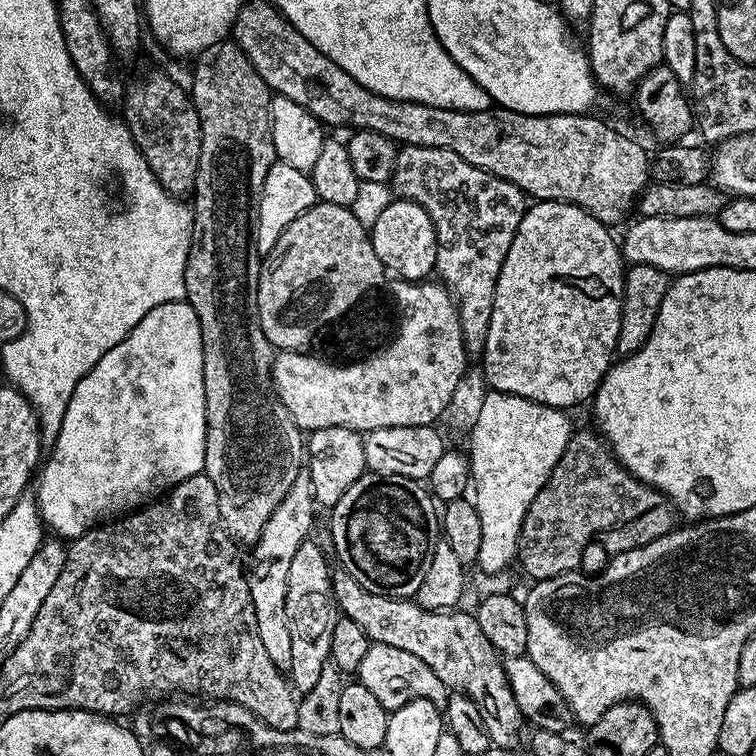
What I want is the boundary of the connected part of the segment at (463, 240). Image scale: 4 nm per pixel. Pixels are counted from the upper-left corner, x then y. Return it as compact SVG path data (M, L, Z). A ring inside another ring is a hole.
M404 146L397 151L390 187L399 199L418 202L418 206L422 206L426 214L430 214L430 222L434 222L436 231L435 275L439 283L447 288L452 299L456 301L458 318L464 335L464 349L470 354L483 353L486 334L490 330L490 310L494 306L494 290L498 282L498 274L510 250L510 242L514 242L518 222L522 222L526 211L524 191L514 186L514 182L506 182L506 178L498 178L458 158L458 154L450 150L418 146Z

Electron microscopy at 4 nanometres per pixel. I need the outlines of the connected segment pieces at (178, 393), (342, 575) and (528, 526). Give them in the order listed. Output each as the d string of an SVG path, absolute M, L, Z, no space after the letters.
M184 300L166 302L162 306L150 310L150 314L146 314L146 318L142 318L142 322L138 322L138 326L134 326L134 330L130 330L128 337L122 342L118 342L118 346L114 346L114 350L106 350L106 354L102 354L102 358L98 358L98 362L86 374L86 378L82 378L82 382L78 382L78 386L74 386L70 406L66 406L66 418L62 418L62 430L58 430L58 438L50 446L49 452L52 453L49 456L47 453L38 472L34 499L36 507L40 510L41 521L49 529L52 527L56 531L53 533L57 537L75 538L84 535L94 527L111 521L113 518L123 517L125 514L131 514L145 507L149 502L155 501L165 490L171 490L177 484L203 473L207 429L206 394L204 393L204 347L202 346L202 330L198 326L198 314L194 314L192 307Z
M343 570L333 571L331 580L332 592L336 595L337 609L354 622L358 622L358 626L362 626L362 630L366 630L371 643L398 646L398 650L406 650L406 654L414 654L414 658L422 658L422 662L426 662L426 666L430 666L430 670L434 670L434 674L438 674L438 678L442 678L442 682L449 690L464 692L473 700L482 716L482 722L485 723L491 743L495 747L517 747L517 731L521 726L524 726L523 716L518 710L517 703L514 702L513 691L509 688L502 656L486 638L486 634L482 634L476 617L471 611L445 610L435 612L434 610L426 610L412 598L399 600L393 596L374 594L366 591L362 586L358 586L358 582L354 582L354 578Z
M591 427L573 431L566 442L566 450L562 450L562 458L558 458L558 466L550 474L550 478L538 490L538 498L530 502L530 510L526 510L526 518L522 522L520 537L516 543L516 560L524 567L529 581L549 580L567 572L577 571L581 567L580 559L591 544L601 544L608 554L634 550L638 546L646 546L659 536L665 536L678 524L678 513L671 500L663 496L651 484L644 484L631 476L611 448L608 441L599 431Z

